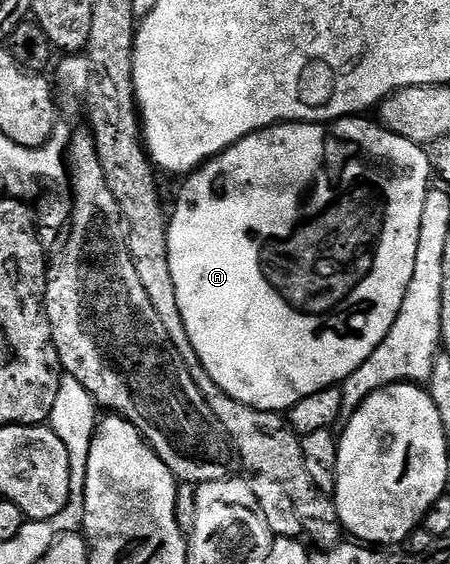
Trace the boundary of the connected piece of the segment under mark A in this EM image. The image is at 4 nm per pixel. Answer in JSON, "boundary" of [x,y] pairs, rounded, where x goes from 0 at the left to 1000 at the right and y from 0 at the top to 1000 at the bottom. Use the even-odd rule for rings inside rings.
{"boundary":[[[769,207],[764,211],[742,211],[729,223],[722,218],[673,218],[667,215],[613,218],[607,225],[589,225],[582,232],[569,232],[549,243],[540,243],[496,271],[487,271],[478,280],[447,291],[436,303],[427,305],[404,323],[413,324],[402,332],[402,348],[393,353],[393,369],[387,374],[382,369],[376,381],[380,498],[389,502],[389,528],[398,534],[398,555],[407,559],[407,576],[416,583],[416,598],[424,598],[424,612],[433,612],[433,626],[442,633],[451,654],[460,654],[460,661],[469,661],[469,672],[478,676],[478,683],[487,683],[487,690],[496,690],[496,697],[504,697],[504,704],[522,704],[522,711],[540,711],[540,718],[558,718],[578,729],[633,732],[664,711],[673,711],[673,704],[691,704],[691,697],[709,697],[709,690],[727,690],[764,679],[773,665],[789,661],[789,654],[798,654],[798,647],[807,647],[807,640],[816,640],[816,633],[824,633],[824,626],[851,605],[851,598],[860,598],[869,576],[878,576],[878,562],[891,553],[896,527],[904,527],[904,505],[913,505],[913,489],[922,484],[922,449],[931,449],[931,406],[940,399],[940,363],[949,356],[949,342],[958,335],[958,324],[953,324],[953,310],[958,317],[953,271],[938,255],[918,254],[904,243],[887,243],[878,236],[869,236],[862,229],[849,225],[844,216],[818,218],[811,211],[818,209]]]}

